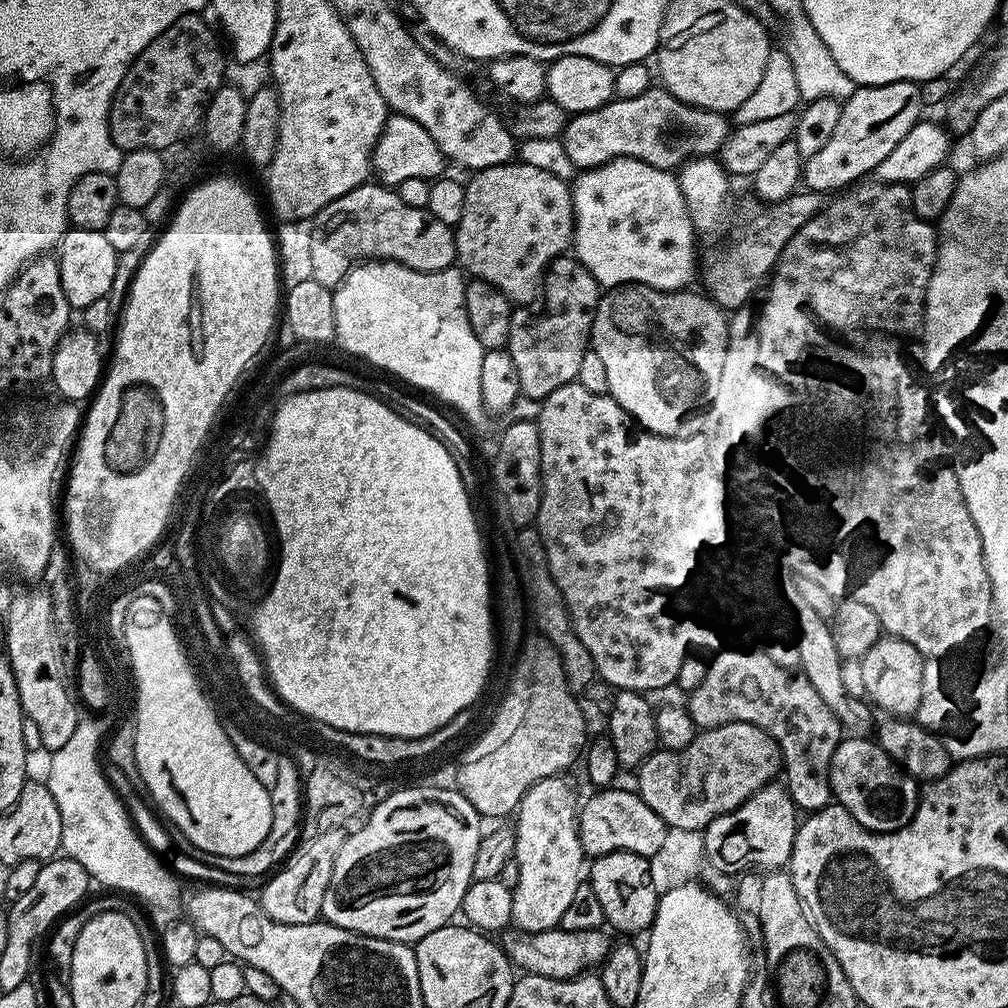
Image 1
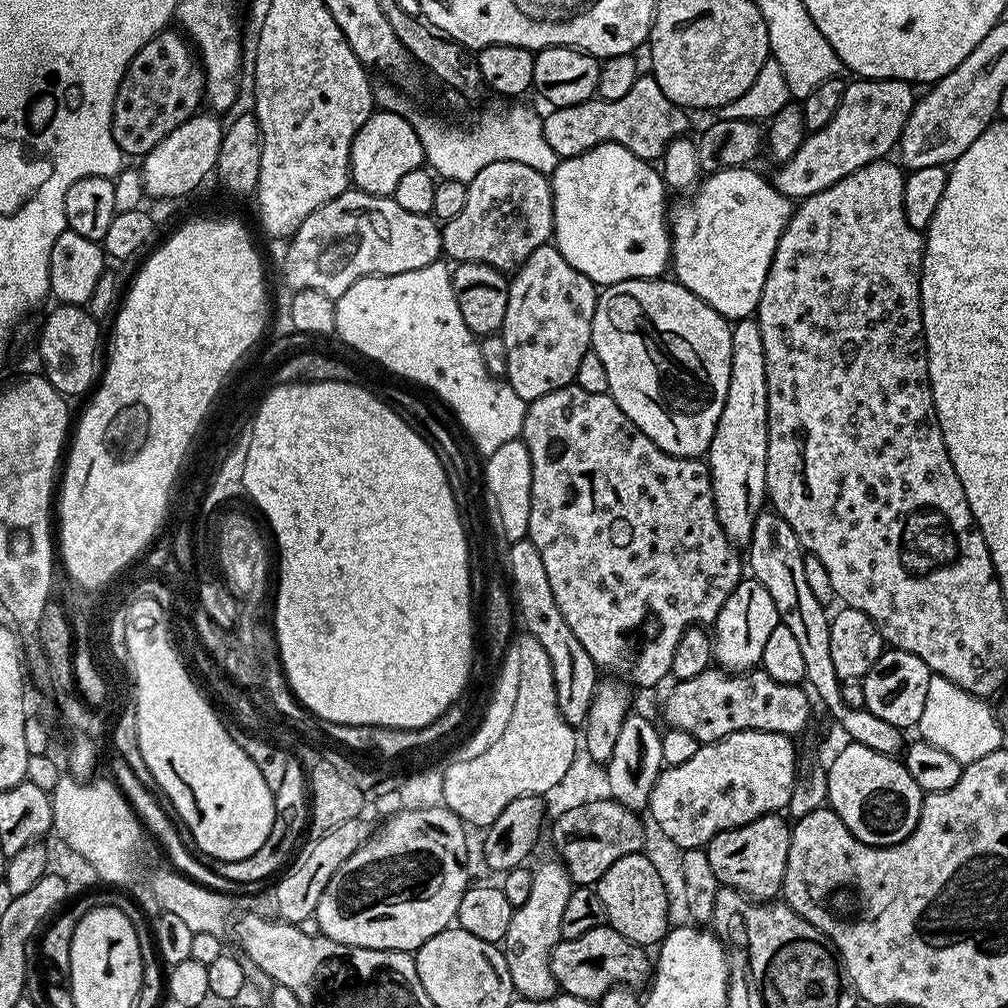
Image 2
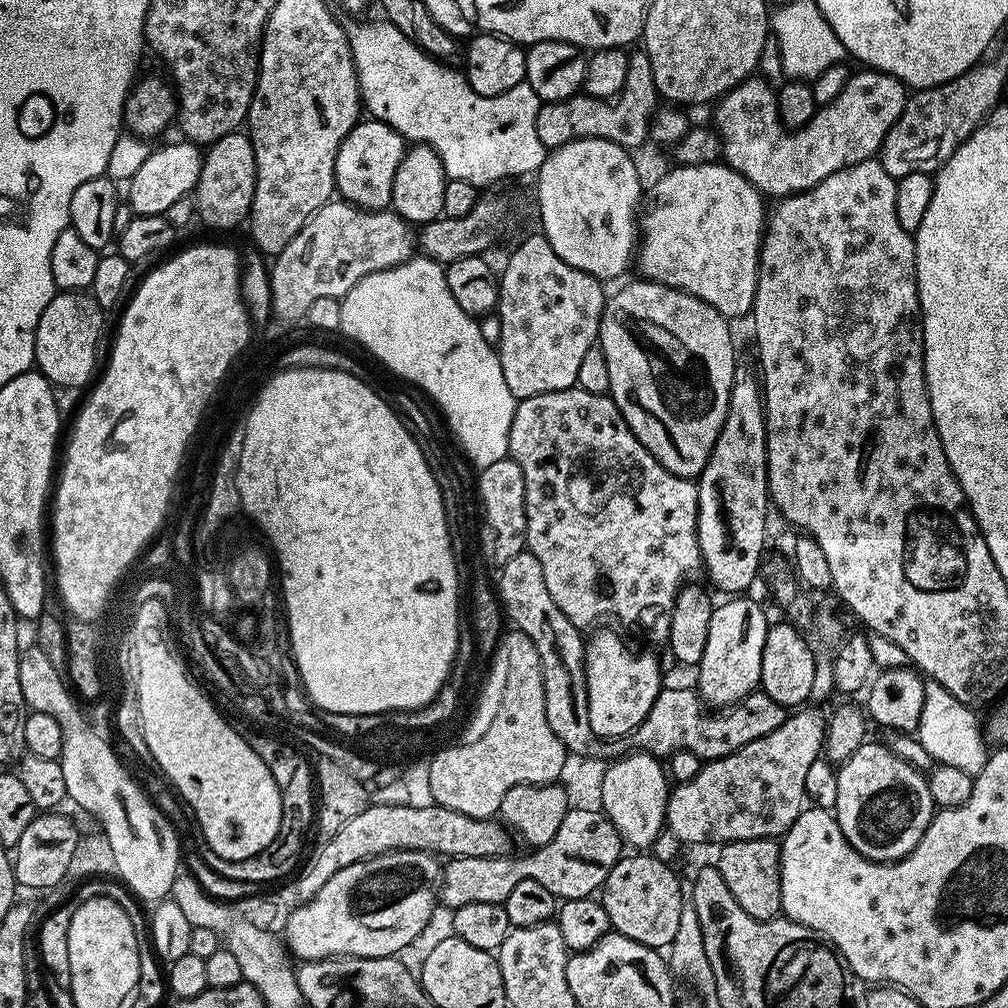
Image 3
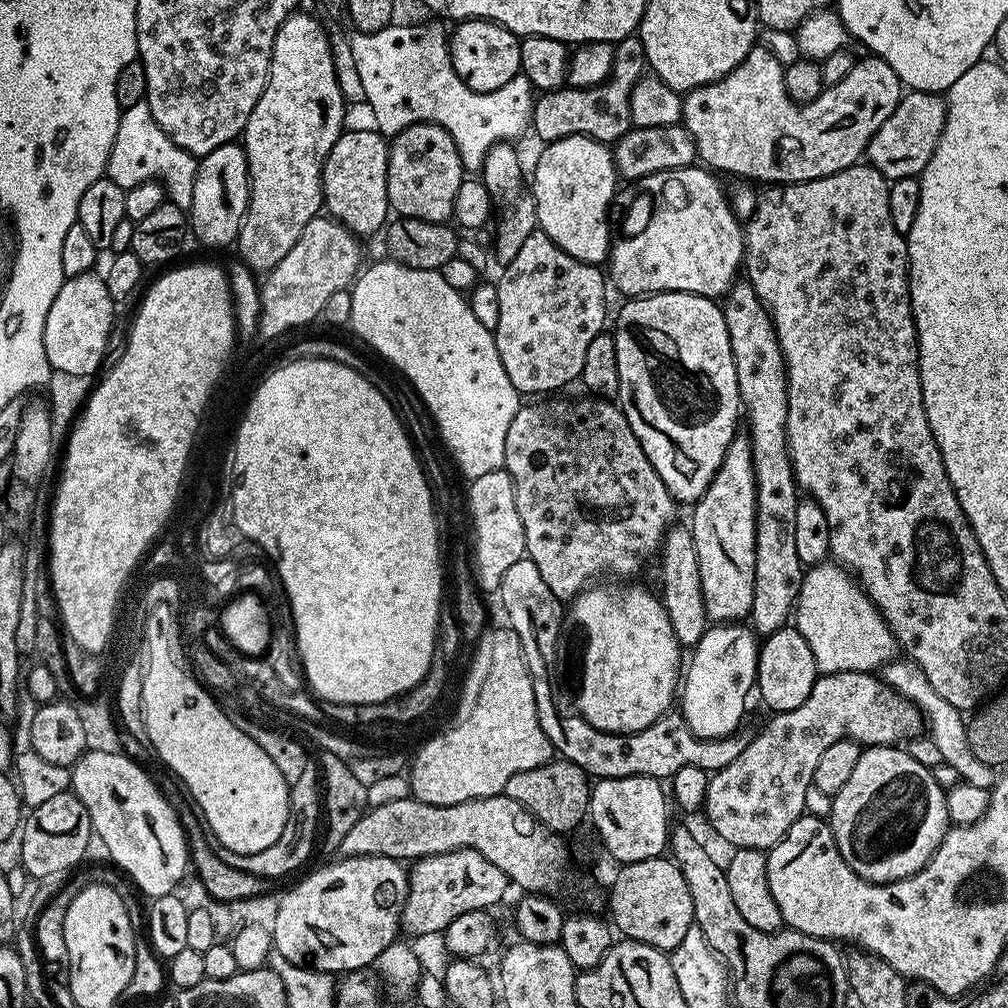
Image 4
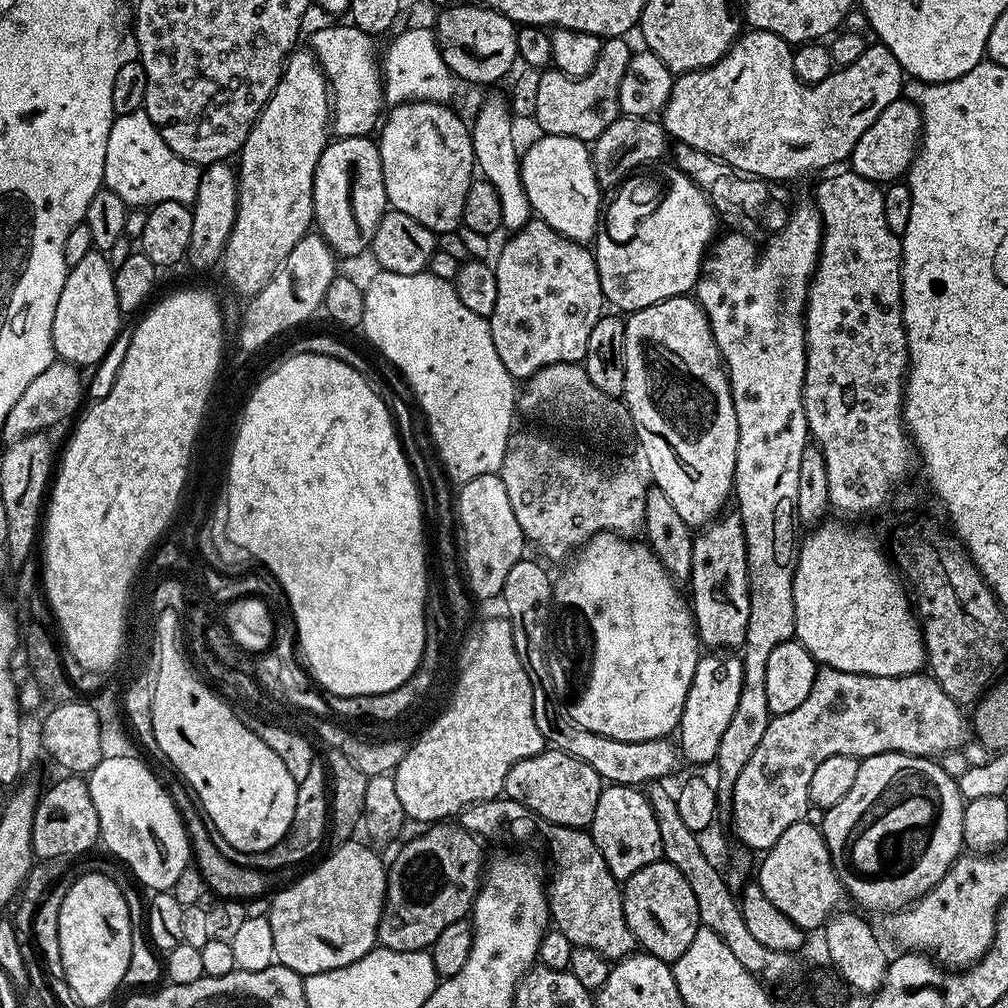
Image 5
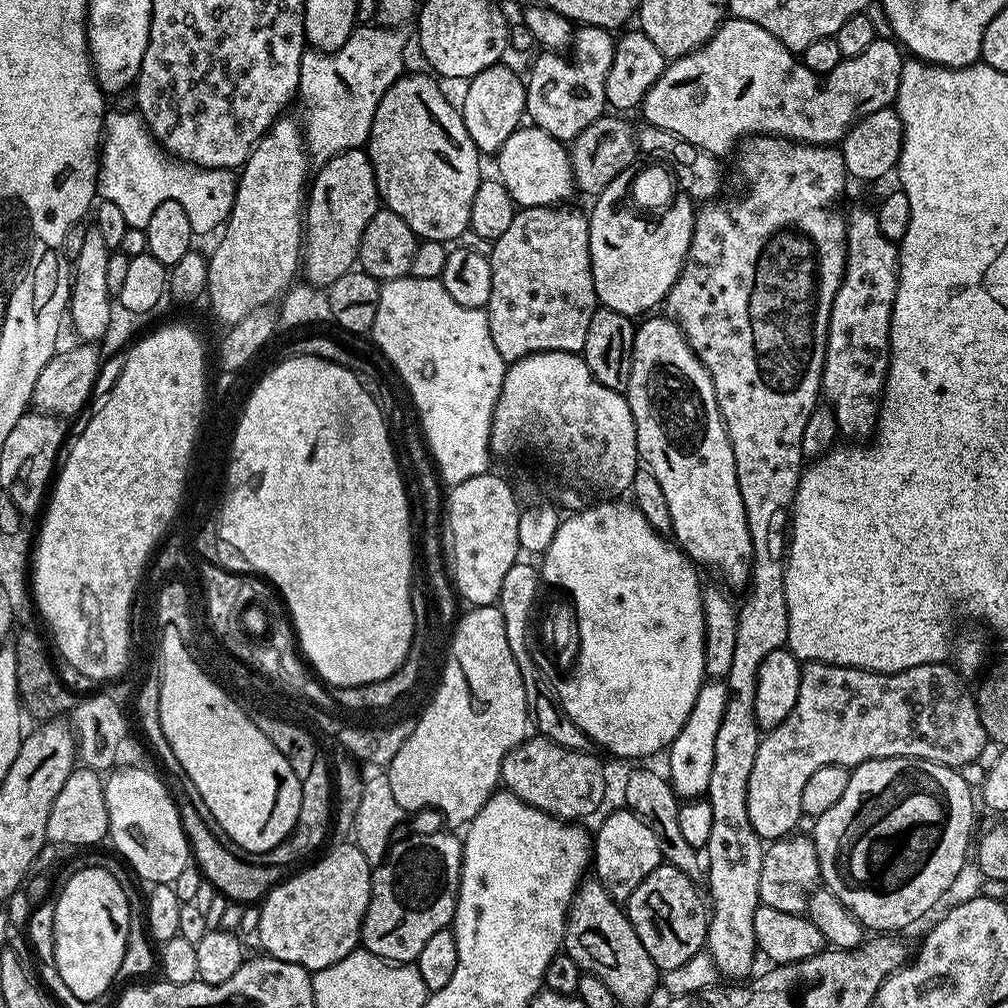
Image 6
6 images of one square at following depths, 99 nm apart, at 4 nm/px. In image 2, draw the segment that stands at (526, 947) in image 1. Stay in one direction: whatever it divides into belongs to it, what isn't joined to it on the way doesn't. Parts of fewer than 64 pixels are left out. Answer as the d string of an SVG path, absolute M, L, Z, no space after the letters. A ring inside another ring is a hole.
M601 926L594 930L586 930L573 940L561 939L554 946L550 962L550 970L554 974L557 985L567 995L577 996L583 1000L599 1001L610 988L620 985L637 986L649 979L650 960L644 957L645 949L638 944L632 944L618 930Z

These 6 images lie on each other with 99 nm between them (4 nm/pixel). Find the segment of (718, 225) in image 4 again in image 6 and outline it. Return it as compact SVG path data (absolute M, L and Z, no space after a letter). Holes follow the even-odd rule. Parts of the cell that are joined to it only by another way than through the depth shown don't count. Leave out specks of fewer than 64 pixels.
M623 176L614 178L614 182L595 197L593 204L596 205L590 211L588 222L590 262L597 301L623 316L636 318L651 313L655 304L663 305L667 301L668 292L688 257L698 208L687 195L680 194L669 204L659 223L633 220L630 211L619 209L619 204L625 201L623 180Z

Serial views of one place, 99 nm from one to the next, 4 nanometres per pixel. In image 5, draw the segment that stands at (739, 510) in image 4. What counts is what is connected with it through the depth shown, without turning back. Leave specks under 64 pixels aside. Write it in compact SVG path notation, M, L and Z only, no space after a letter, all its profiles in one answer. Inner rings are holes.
M724 514L713 520L694 539L690 603L692 617L696 619L696 634L700 638L701 645L708 650L743 649L746 630L750 622L750 590L748 589L748 559L746 558L744 524L739 515L728 515Z

